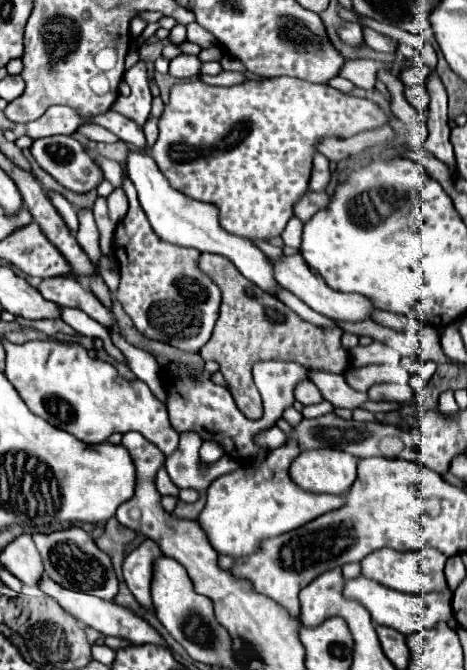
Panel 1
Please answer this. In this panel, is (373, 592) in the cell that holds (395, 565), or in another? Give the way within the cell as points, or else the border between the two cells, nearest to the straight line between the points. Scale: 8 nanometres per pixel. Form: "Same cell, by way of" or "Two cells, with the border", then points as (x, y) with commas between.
Two cells, with the border (361, 575), (398, 592), (419, 595), (442, 593), (448, 596)

